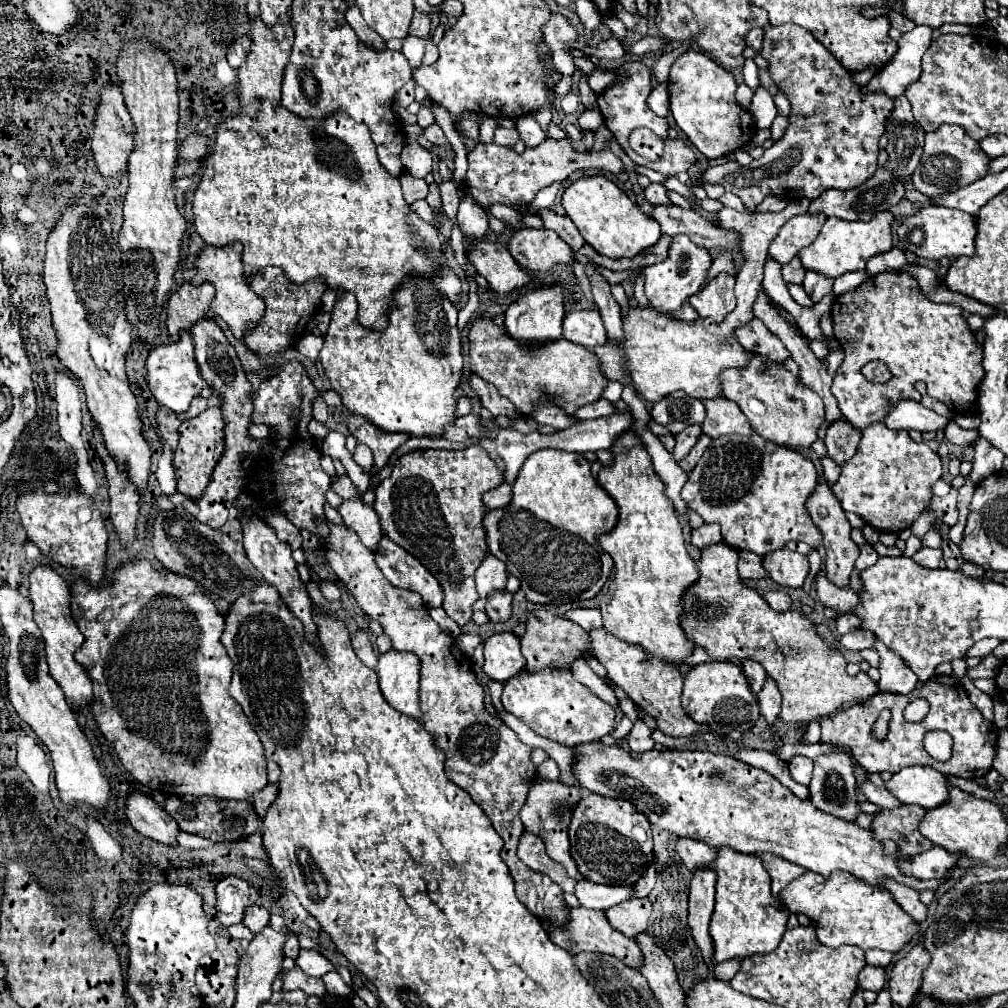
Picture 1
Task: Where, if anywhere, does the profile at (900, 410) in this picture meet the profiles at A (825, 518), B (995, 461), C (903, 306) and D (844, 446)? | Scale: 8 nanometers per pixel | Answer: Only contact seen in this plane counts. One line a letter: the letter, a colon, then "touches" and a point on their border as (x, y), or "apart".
A: apart
B: apart
C: touches (899, 400)
D: apart

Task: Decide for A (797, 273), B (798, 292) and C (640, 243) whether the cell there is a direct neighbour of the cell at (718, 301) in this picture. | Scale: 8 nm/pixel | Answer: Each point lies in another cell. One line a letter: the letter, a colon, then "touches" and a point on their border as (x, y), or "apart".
A: apart
B: apart
C: apart

